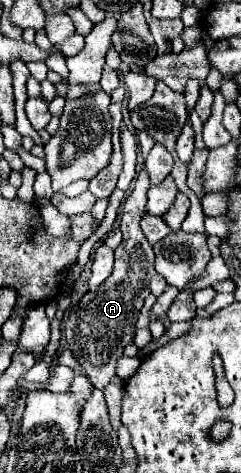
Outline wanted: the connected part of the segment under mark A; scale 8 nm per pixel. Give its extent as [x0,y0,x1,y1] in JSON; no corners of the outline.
[65,172,155,390]

